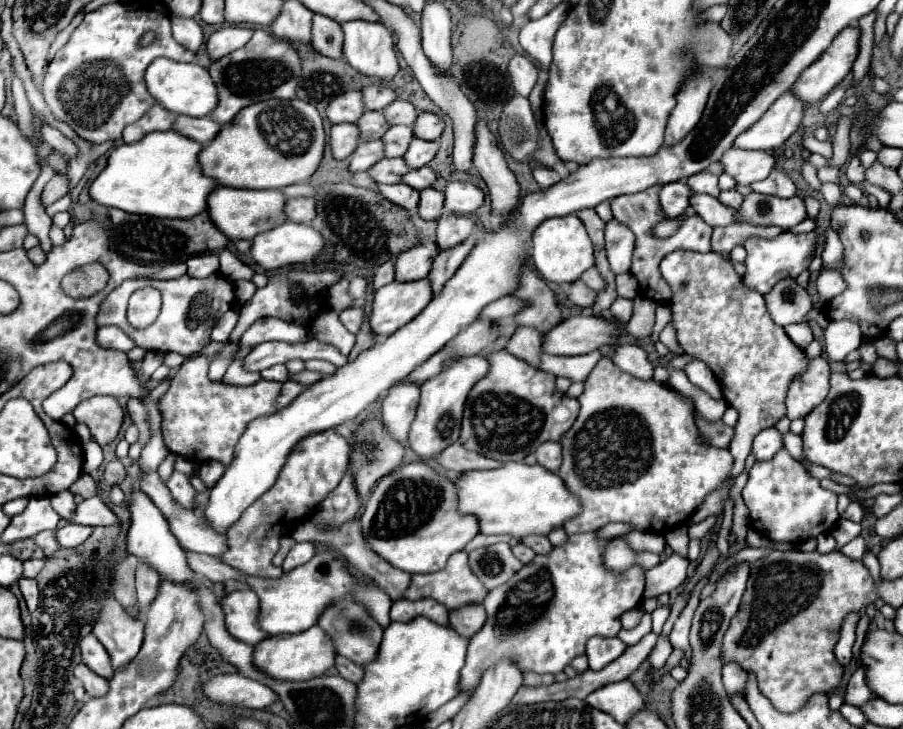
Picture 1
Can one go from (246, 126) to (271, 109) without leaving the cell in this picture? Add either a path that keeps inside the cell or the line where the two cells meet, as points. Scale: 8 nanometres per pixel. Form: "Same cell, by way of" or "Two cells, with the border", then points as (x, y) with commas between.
Same cell, by way of (254, 109)

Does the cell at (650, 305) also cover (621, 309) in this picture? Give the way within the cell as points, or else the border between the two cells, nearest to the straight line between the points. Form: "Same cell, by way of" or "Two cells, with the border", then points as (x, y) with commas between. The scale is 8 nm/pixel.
Two cells, with the border (623, 327), (630, 321), (630, 318), (632, 317), (632, 300)

